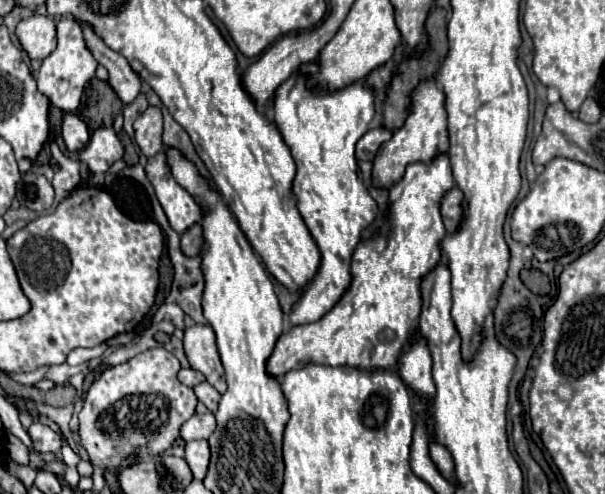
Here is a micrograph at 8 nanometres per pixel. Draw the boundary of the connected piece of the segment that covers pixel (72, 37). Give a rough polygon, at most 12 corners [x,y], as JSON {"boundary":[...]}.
{"boundary":[[58,20],[58,46],[36,76],[56,108],[76,112],[98,62],[82,26]]}

